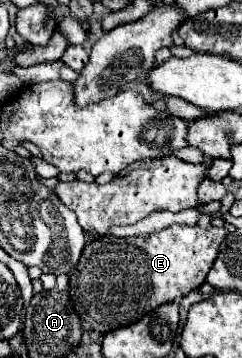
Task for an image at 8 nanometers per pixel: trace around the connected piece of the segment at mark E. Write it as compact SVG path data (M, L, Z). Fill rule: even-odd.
M172 225L160 233L142 237L98 237L84 247L70 277L70 297L76 313L82 315L92 331L106 333L136 323L164 303L180 301L206 281L226 233L224 227L204 231L200 227Z

